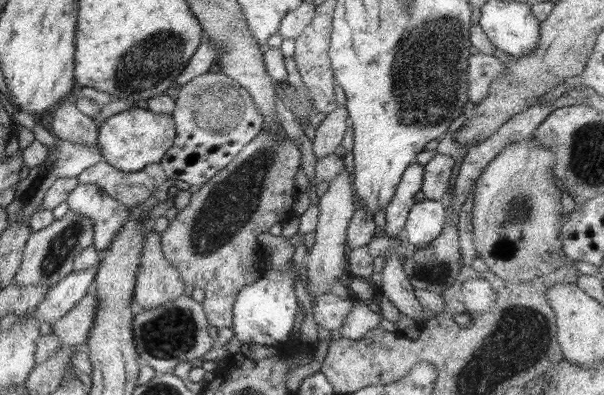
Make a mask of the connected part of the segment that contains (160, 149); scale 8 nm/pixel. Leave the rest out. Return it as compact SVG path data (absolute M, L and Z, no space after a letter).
M133 107L106 119L99 128L97 142L101 155L110 166L122 172L138 172L148 164L159 163L165 157L166 151L174 144L175 138L176 124L171 114L156 114L147 108Z

